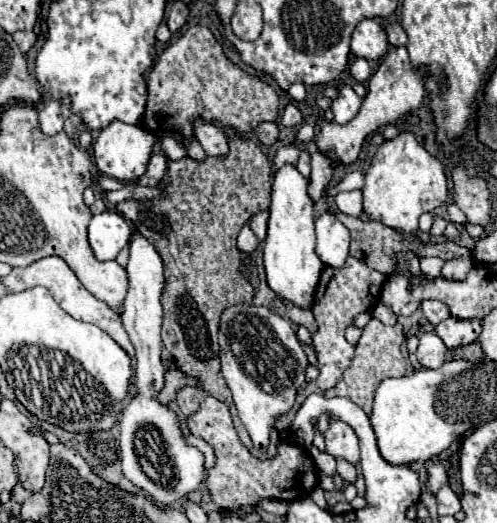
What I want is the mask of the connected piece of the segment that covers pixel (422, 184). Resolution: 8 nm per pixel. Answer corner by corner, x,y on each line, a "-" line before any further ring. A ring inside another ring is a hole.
401,132
391,140
385,140
375,152
363,186
363,208
371,220
377,220
389,228
417,236
417,220
423,212
433,212
447,202
447,178
443,160
433,158
411,132

